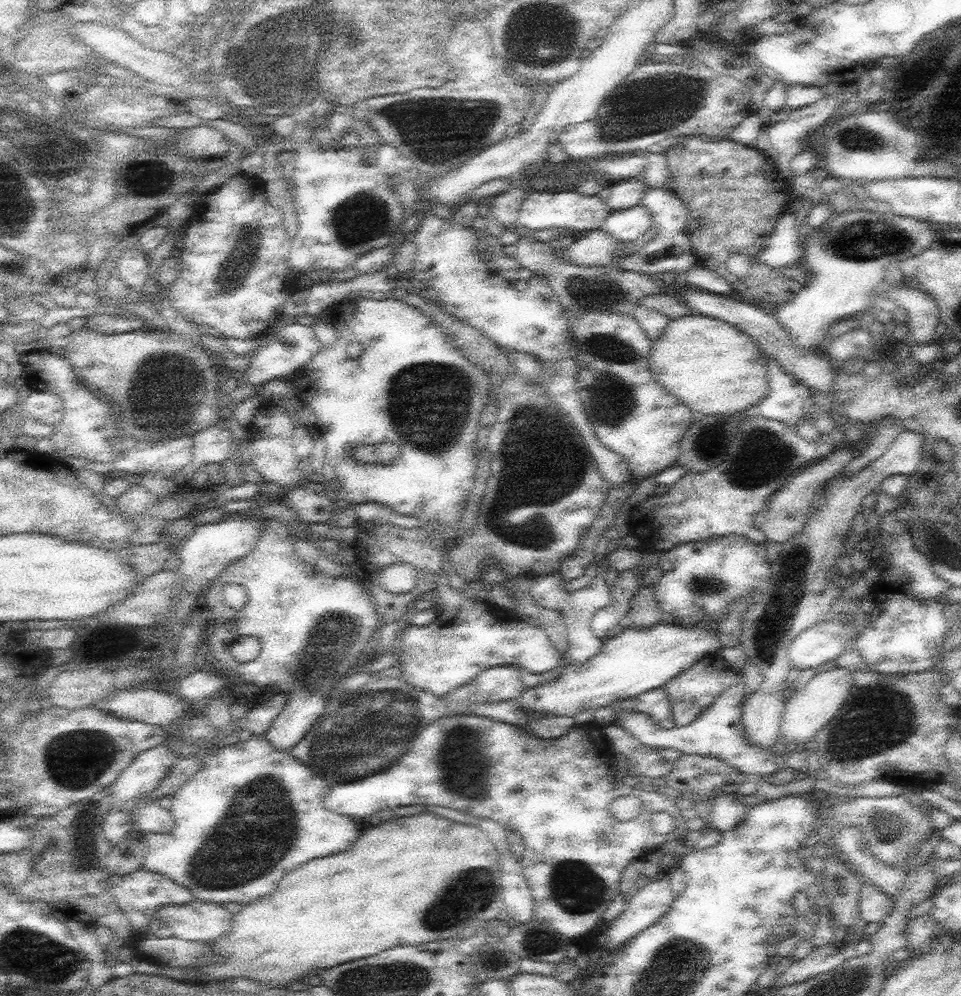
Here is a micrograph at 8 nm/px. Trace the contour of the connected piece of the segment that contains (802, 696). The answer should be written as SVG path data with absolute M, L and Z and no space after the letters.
M836 666L829 671L816 672L815 676L812 677L803 688L796 690L795 693L785 701L785 711L780 722L780 741L785 743L785 745L794 744L794 746L801 747L803 743L814 740L820 730L825 728L828 722L830 722L844 706L846 699L850 696L853 682L855 682L853 678L855 678L855 674L845 667Z

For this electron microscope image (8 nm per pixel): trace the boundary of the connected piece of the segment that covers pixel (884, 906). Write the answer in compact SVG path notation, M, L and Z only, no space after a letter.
M869 882L862 884L860 898L860 917L866 923L882 924L890 916L896 903L888 893L882 892L879 886Z

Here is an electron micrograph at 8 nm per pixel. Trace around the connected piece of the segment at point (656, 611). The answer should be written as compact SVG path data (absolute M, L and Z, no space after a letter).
M644 585L634 593L628 613L633 625L641 629L653 627L663 620L660 616L663 612L659 607L655 589L651 585Z

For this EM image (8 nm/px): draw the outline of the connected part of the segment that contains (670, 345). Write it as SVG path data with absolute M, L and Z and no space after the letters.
M691 313L671 320L665 331L653 341L652 358L648 360L648 364L664 388L694 410L693 417L696 419L703 415L732 416L747 412L749 408L762 403L768 394L769 378L763 348L735 324L700 313Z

